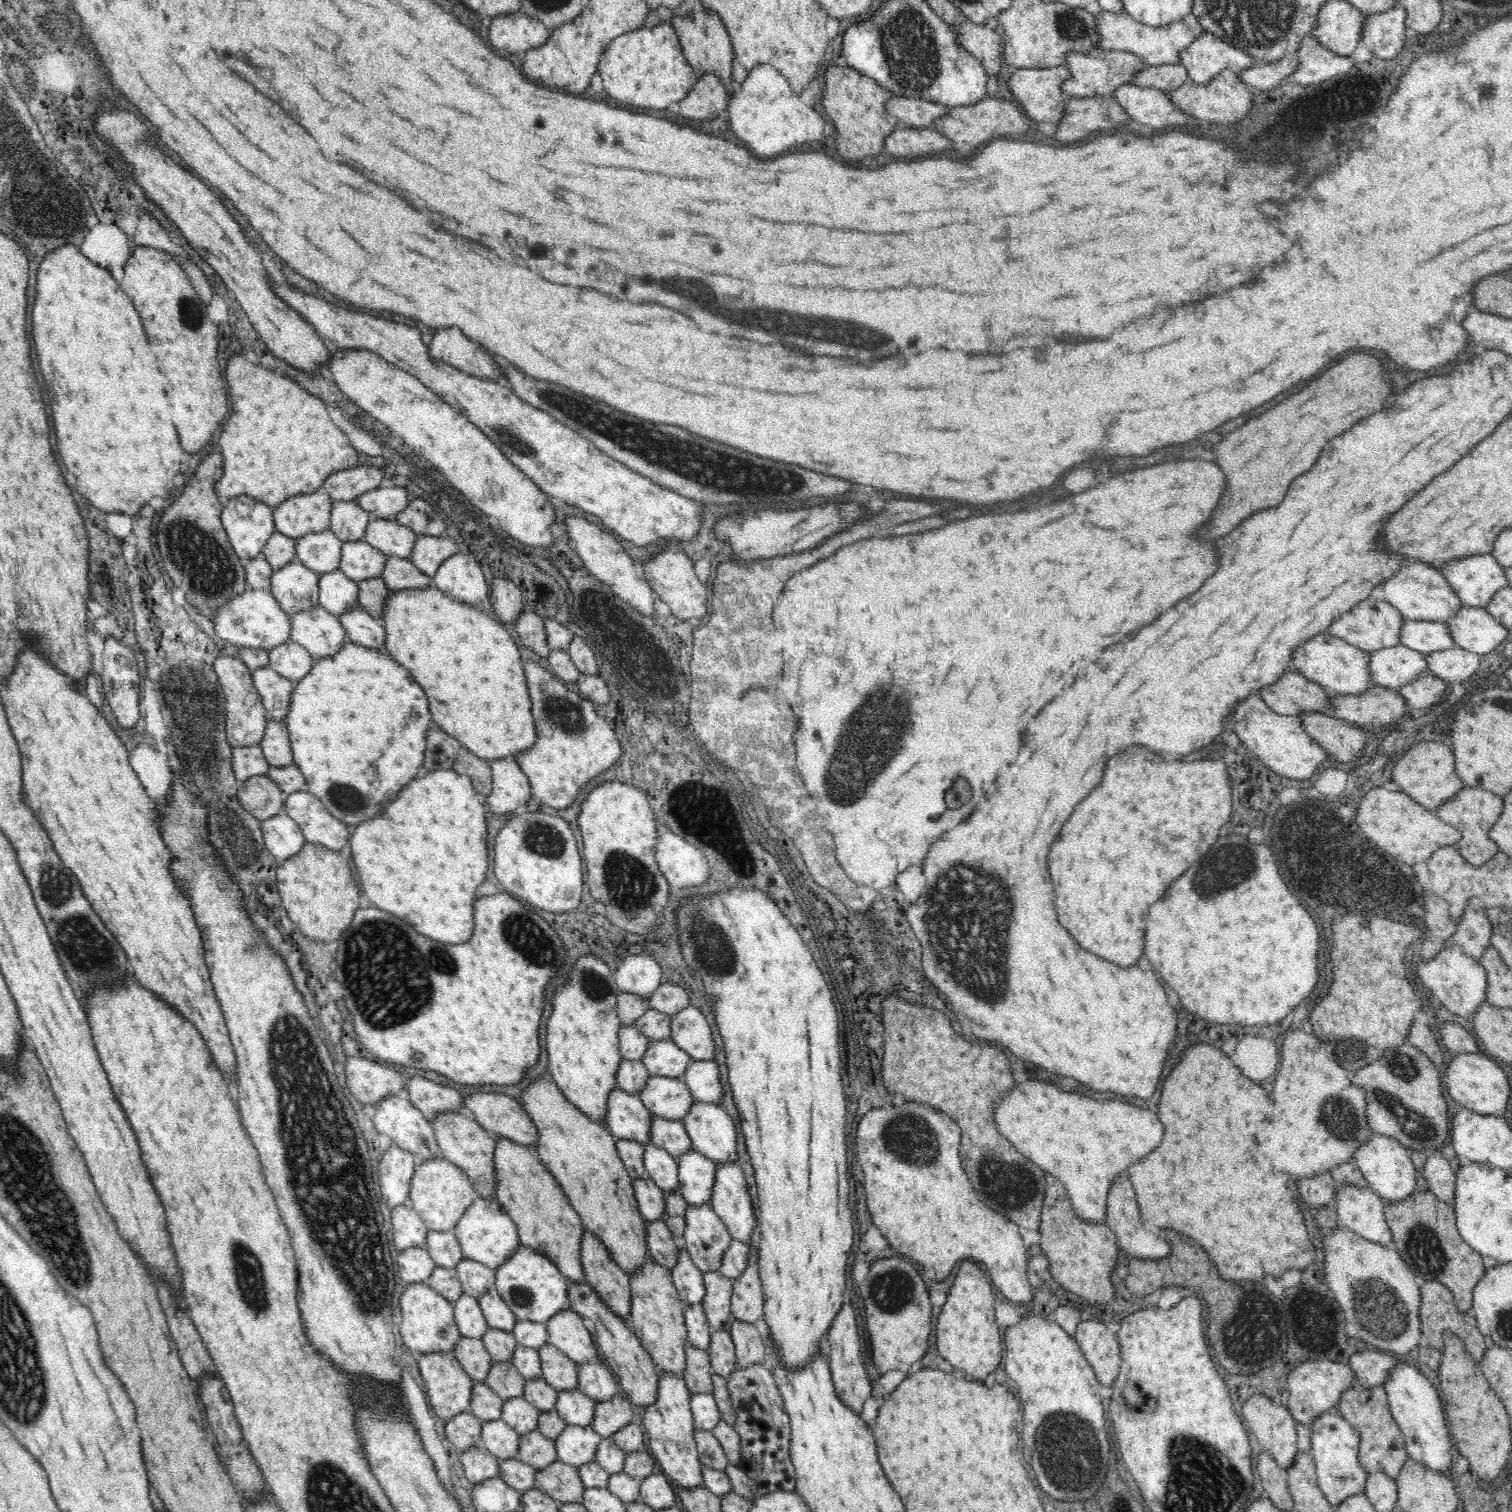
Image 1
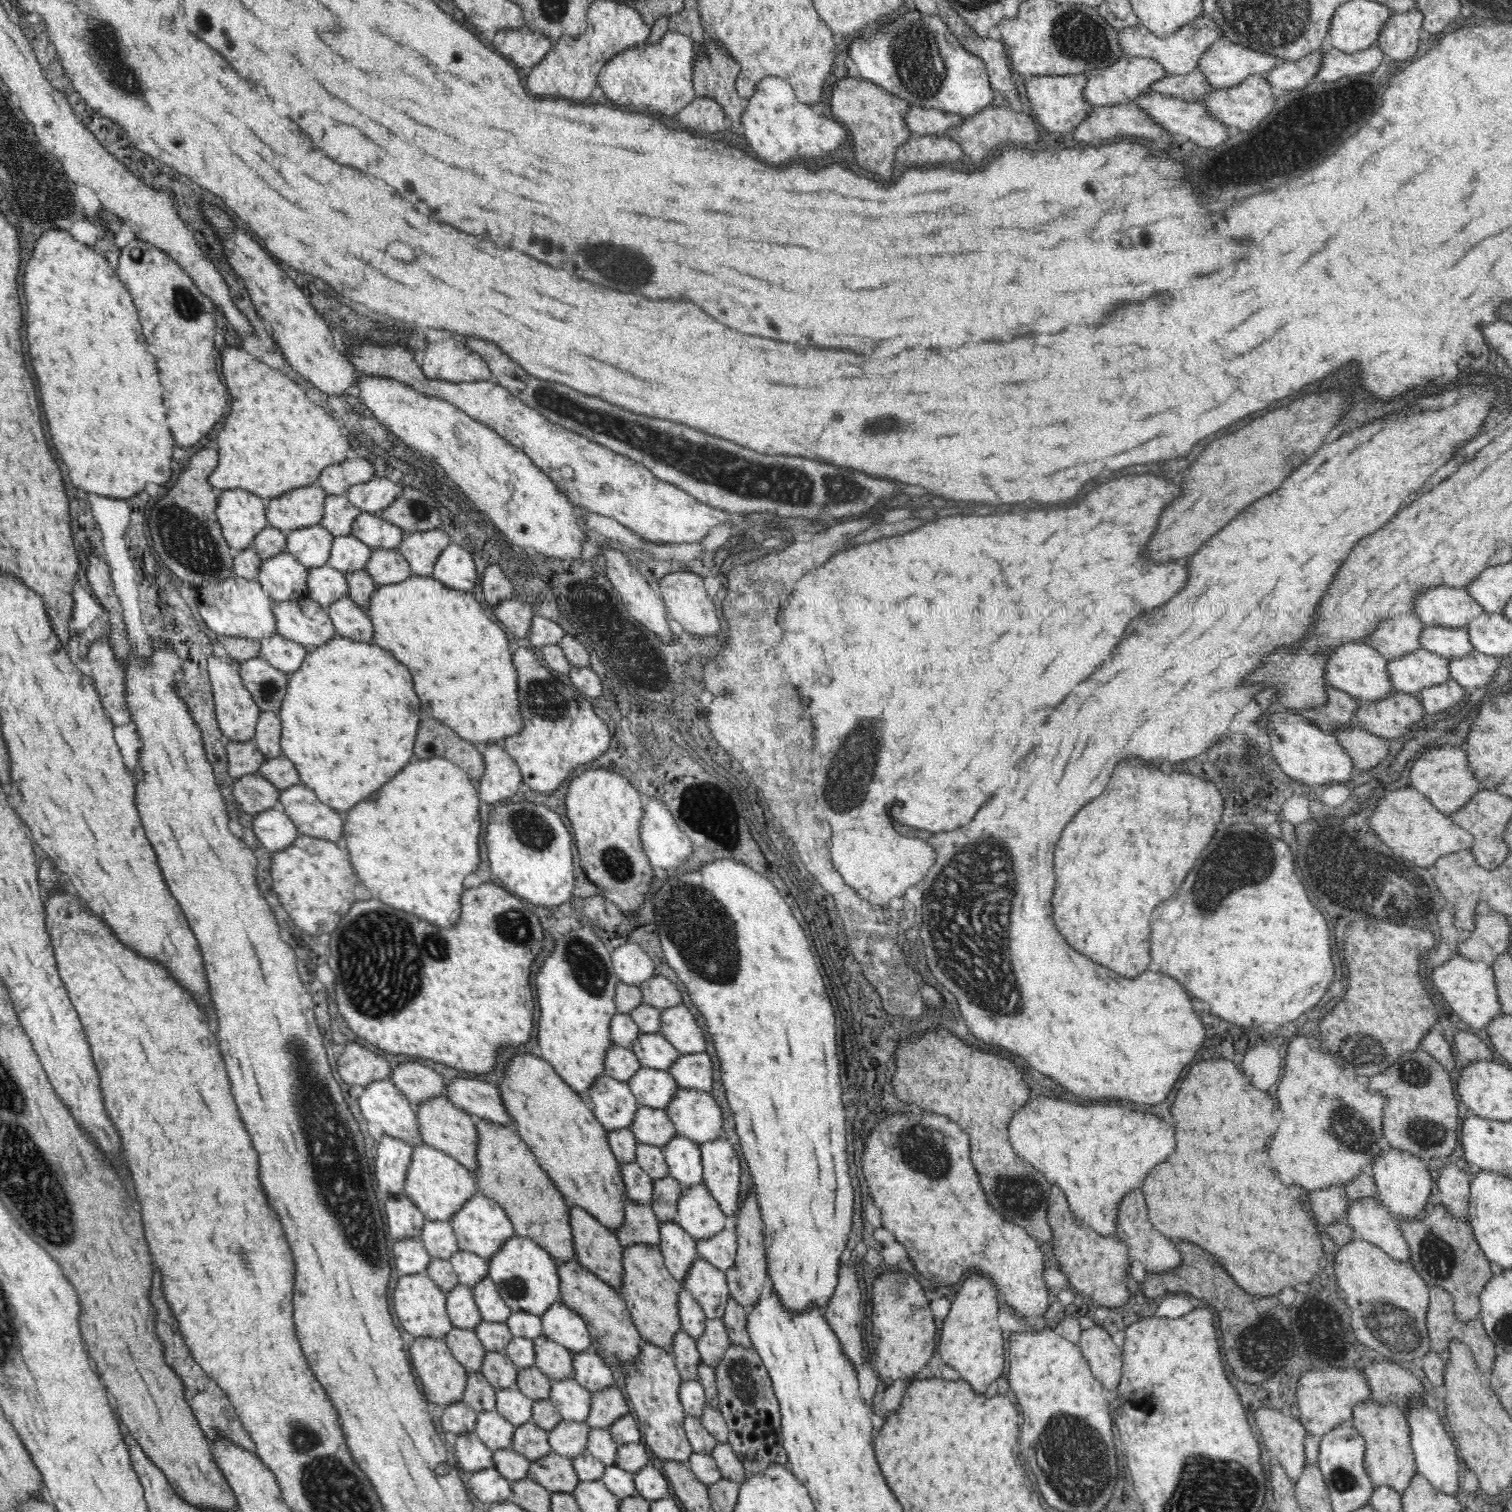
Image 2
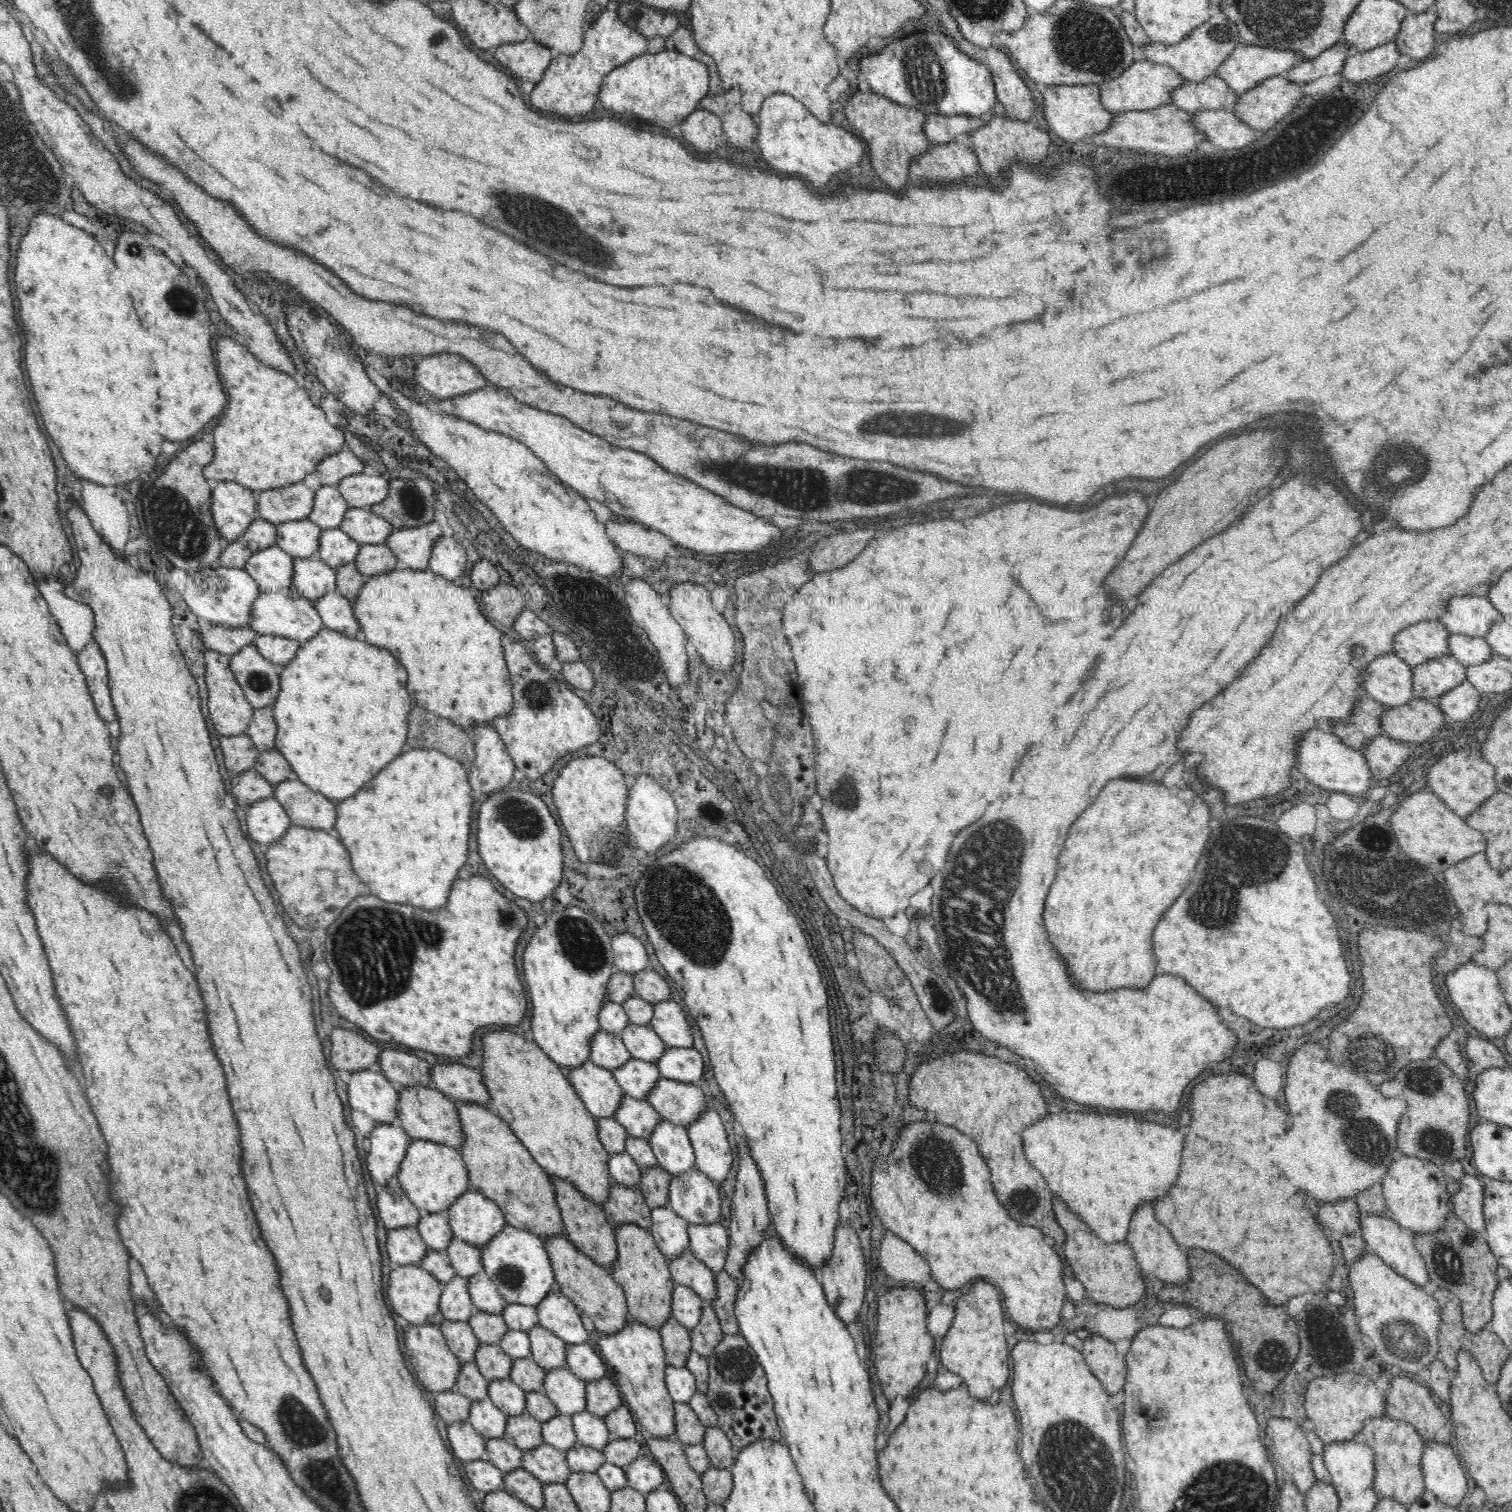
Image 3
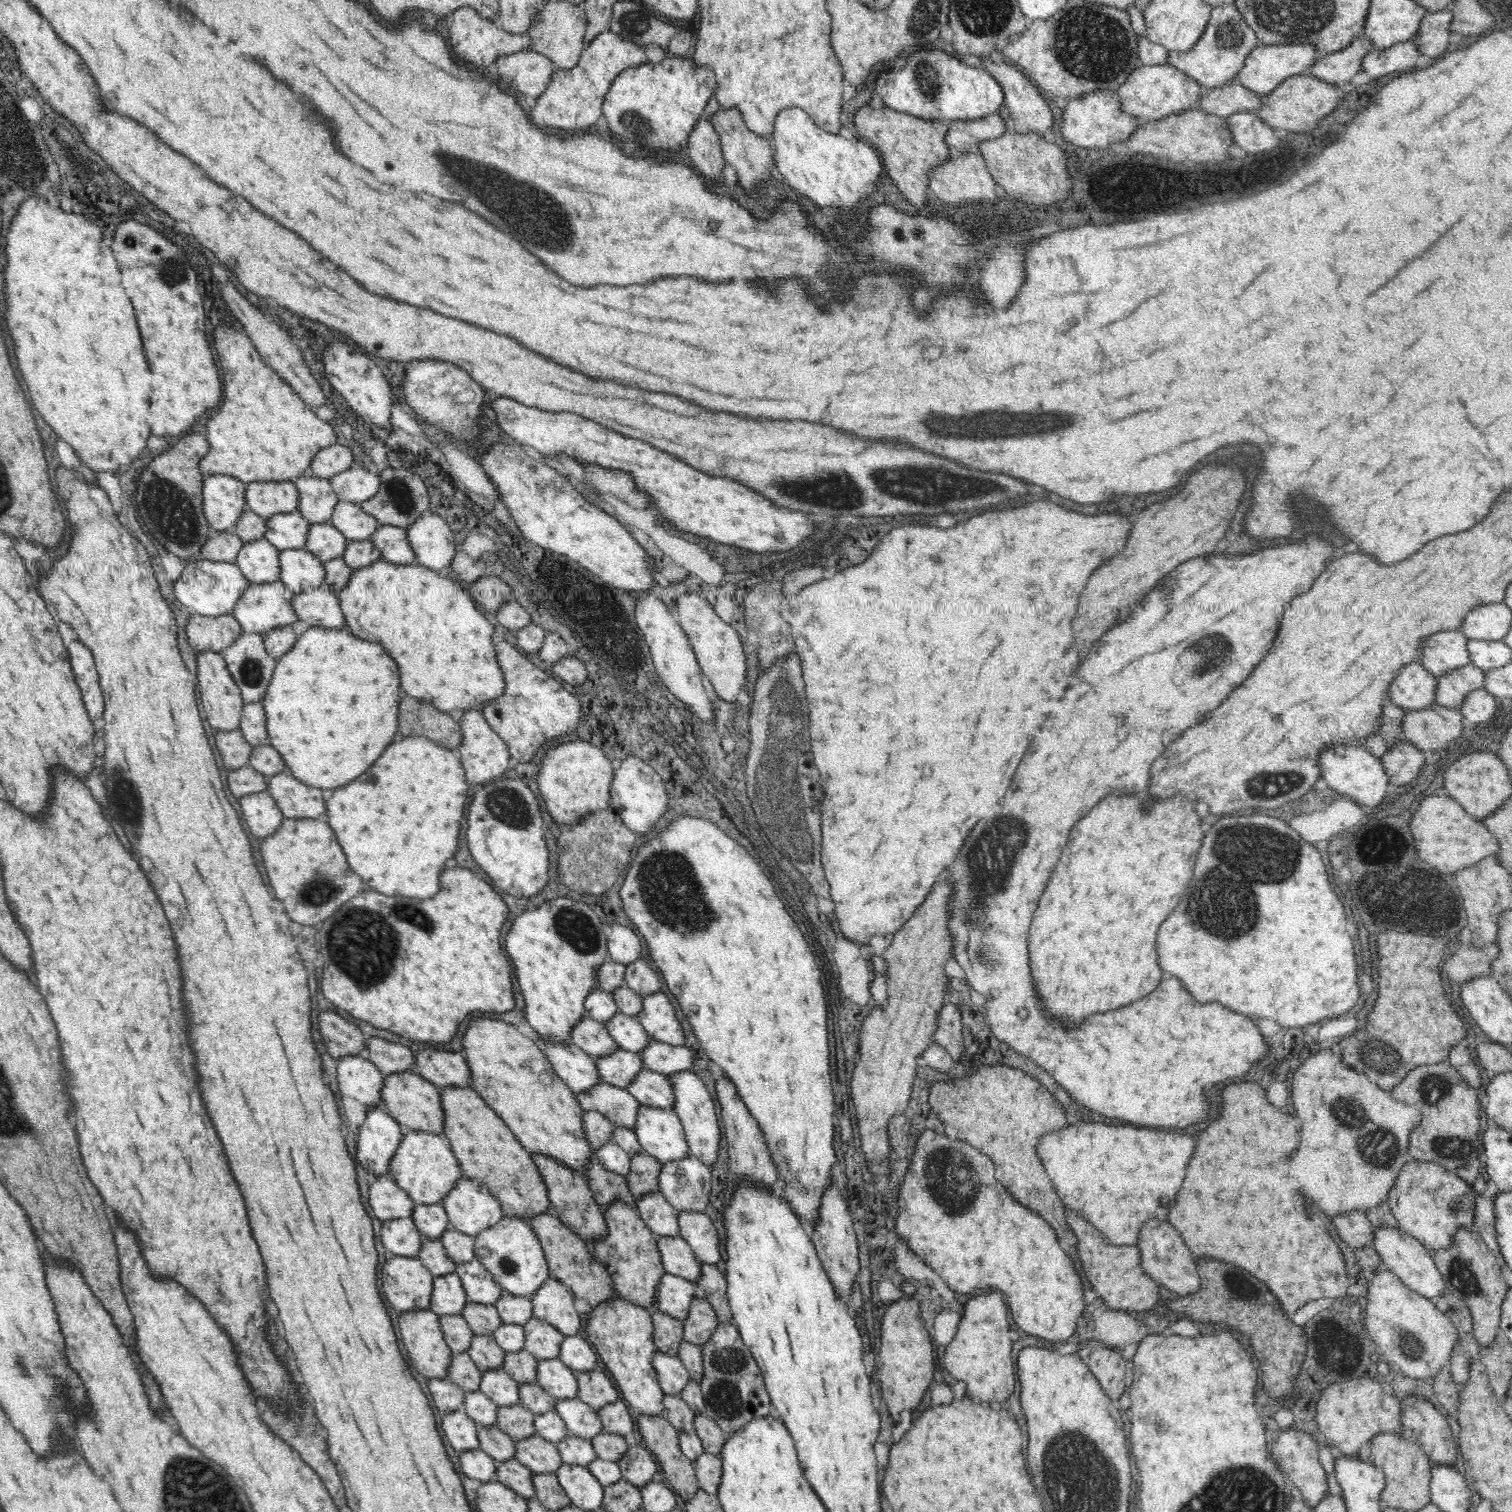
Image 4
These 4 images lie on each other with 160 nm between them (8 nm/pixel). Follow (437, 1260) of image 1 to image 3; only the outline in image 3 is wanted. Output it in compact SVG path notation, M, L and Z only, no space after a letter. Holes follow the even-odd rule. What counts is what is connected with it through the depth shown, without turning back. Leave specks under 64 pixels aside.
M422 1212L416 1225L427 1249L445 1250L454 1237L445 1212Z

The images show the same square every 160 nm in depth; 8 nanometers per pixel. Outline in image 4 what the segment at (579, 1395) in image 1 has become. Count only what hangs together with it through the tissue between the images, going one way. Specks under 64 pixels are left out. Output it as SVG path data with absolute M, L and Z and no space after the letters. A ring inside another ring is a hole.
M559 1357L536 1360L536 1376L544 1391L556 1399L577 1397L576 1372L568 1368Z

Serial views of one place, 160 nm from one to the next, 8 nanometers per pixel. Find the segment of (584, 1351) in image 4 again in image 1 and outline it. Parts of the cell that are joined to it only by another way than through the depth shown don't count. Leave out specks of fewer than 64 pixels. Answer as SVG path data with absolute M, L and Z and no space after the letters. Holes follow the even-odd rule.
M584 1362L578 1368L577 1389L595 1402L611 1400L620 1394L620 1387L614 1380L614 1373L606 1364Z

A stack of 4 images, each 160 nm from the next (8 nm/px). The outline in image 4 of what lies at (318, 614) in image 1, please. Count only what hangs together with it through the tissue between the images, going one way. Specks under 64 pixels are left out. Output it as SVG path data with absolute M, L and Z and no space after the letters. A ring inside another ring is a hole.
M280 580L276 582L249 582L248 586L244 588L244 592L240 594L240 598L236 600L232 614L239 622L241 630L246 633L262 635L270 630L288 626L288 624L301 628L296 613L292 611L293 594Z

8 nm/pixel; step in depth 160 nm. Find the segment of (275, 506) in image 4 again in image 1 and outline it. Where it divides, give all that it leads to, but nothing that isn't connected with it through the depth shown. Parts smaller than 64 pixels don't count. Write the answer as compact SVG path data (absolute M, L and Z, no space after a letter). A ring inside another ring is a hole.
M322 490L291 496L284 500L282 504L273 507L275 528L278 532L294 539L300 538L300 536L310 532L329 530L330 508L332 508L332 502L333 498Z

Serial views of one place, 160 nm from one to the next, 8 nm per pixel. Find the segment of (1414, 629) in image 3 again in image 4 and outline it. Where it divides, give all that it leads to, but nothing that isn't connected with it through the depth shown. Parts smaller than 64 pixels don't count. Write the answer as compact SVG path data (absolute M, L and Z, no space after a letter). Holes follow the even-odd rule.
M1462 630L1438 632L1424 644L1422 667L1427 668L1436 678L1451 670L1472 665L1468 652L1469 639Z

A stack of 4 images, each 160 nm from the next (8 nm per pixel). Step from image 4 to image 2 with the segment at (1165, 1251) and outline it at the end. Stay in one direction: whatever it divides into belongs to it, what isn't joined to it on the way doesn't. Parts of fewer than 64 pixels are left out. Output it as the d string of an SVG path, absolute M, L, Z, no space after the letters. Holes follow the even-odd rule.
M1129 1192L1122 1199L1117 1216L1117 1235L1127 1244L1129 1258L1142 1262L1150 1273L1167 1273L1181 1265L1183 1258L1176 1244L1166 1240L1166 1236L1162 1236L1154 1226L1150 1226L1142 1192Z

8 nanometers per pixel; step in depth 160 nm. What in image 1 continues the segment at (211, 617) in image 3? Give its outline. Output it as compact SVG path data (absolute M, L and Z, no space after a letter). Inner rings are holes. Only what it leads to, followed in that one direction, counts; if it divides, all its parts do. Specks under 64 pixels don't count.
M247 586L242 592L230 596L222 604L214 606L215 634L226 644L240 647L264 648L267 651L290 640L291 627L288 613L282 610L269 589Z

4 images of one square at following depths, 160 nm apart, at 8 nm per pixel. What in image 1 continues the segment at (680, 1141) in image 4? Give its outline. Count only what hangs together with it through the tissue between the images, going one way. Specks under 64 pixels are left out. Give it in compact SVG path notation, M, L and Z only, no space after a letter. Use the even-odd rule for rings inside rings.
M691 1149L676 1157L679 1192L688 1204L704 1204L710 1201L716 1165L710 1158Z

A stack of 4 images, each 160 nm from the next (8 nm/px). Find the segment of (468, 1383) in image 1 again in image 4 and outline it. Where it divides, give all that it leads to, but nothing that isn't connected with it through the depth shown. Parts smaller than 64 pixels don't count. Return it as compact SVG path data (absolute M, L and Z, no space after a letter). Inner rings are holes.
M430 1308L401 1311L398 1316L398 1328L400 1328L400 1338L404 1342L404 1348L408 1350L413 1368L427 1379L446 1378L453 1352L445 1341L439 1316Z

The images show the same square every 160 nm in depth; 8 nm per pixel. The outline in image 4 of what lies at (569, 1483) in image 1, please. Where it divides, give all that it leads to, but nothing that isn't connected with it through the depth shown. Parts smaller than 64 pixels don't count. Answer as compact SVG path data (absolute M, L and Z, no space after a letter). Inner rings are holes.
M540 1435L526 1436L514 1442L514 1456L533 1474L555 1473L563 1463L555 1443L544 1440Z

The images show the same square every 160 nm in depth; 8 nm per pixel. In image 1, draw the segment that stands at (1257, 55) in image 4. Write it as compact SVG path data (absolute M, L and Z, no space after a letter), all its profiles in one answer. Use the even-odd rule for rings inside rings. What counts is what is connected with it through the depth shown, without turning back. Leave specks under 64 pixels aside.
M1208 32L1183 50L1181 56L1181 64L1186 67L1190 80L1199 85L1210 83L1222 71L1232 69L1241 72L1252 68L1254 63L1260 61Z

